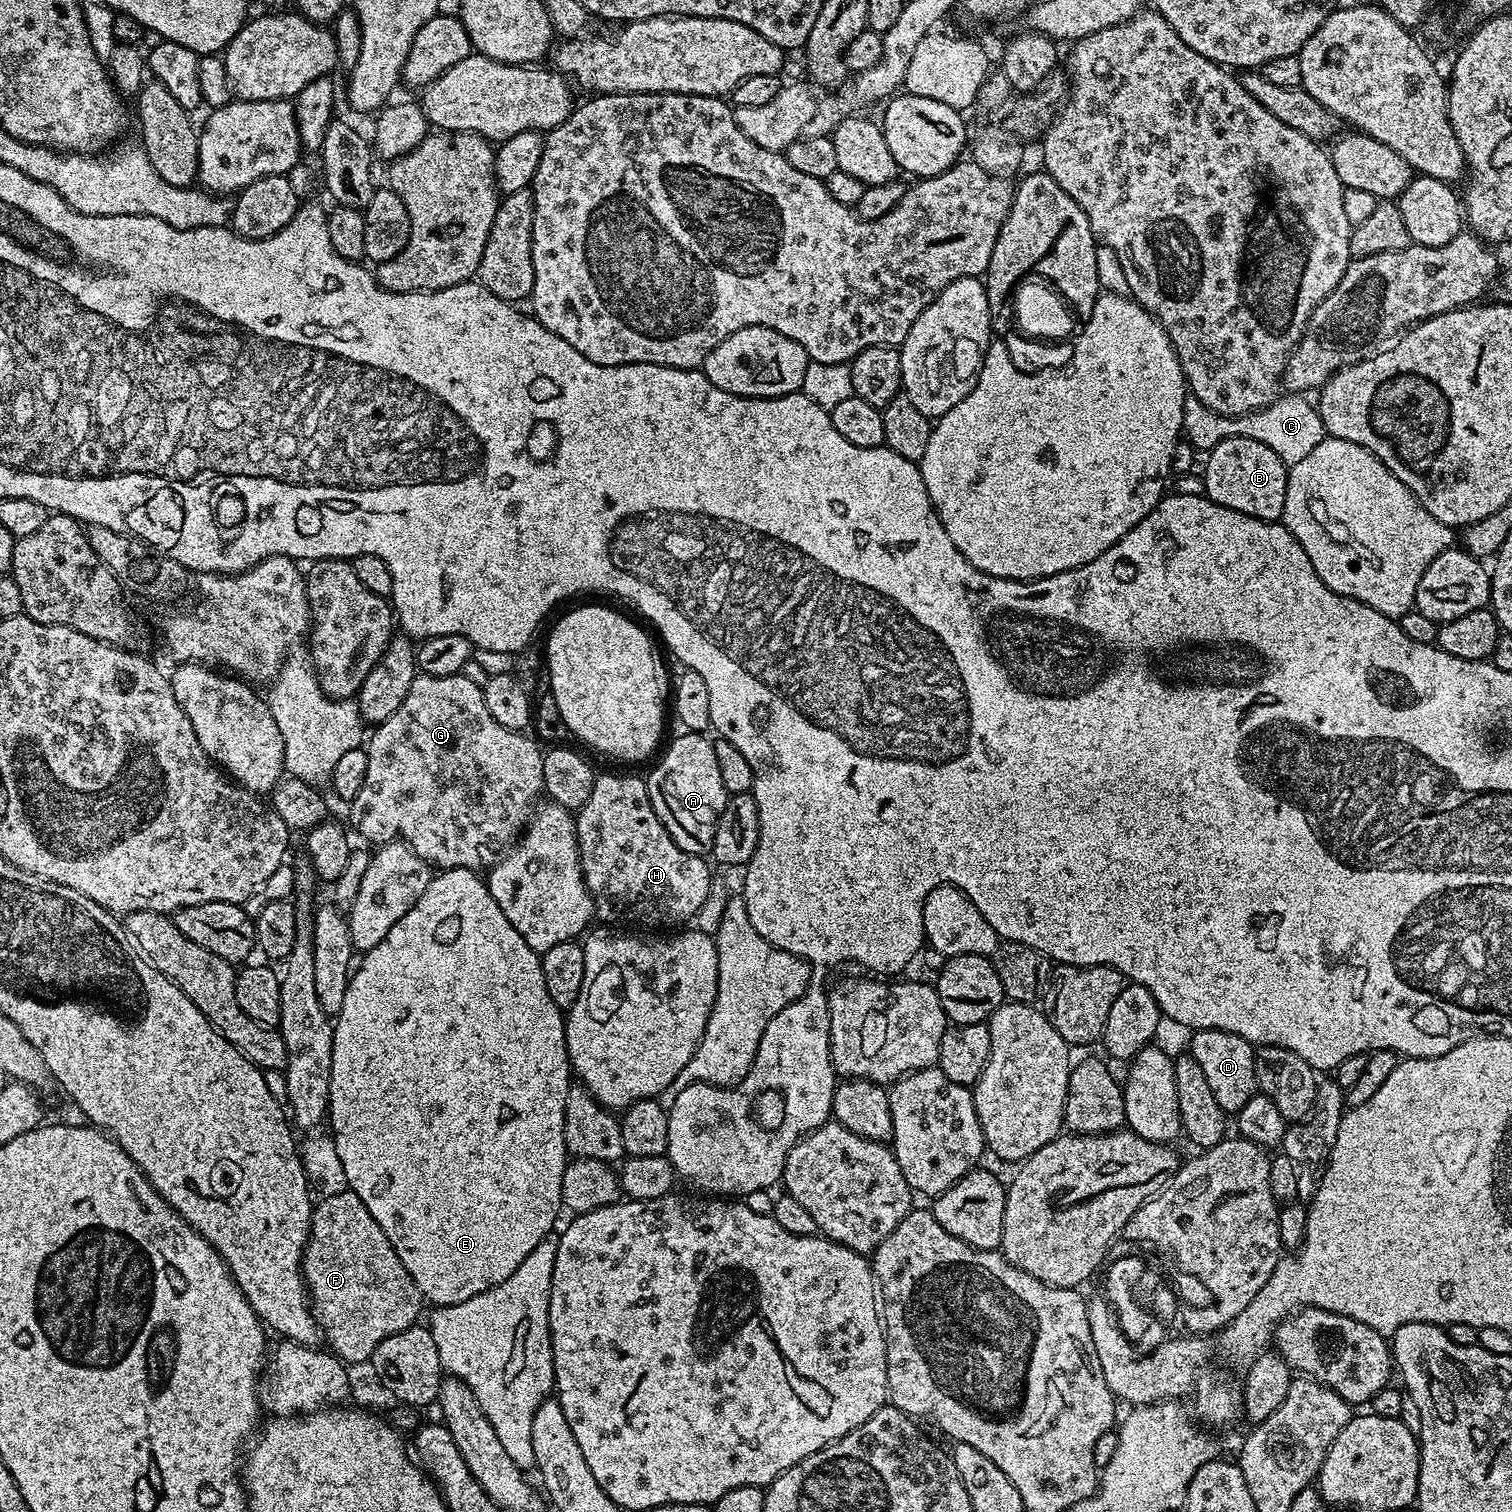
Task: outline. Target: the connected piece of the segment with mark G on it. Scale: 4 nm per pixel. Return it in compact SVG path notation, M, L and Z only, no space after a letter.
M463 674L459 676L416 675L414 682L410 682L410 691L406 693L406 698L402 698L402 706L398 706L398 710L394 710L394 714L390 714L390 718L386 718L386 722L375 725L373 732L376 733L373 736L371 733L366 744L368 753L366 782L362 782L362 790L358 790L358 794L350 801L349 808L352 809L349 810L348 816L352 819L357 834L362 839L369 840L372 846L390 844L394 840L401 839L404 843L409 844L423 860L427 860L437 869L479 869L481 867L479 865L480 851L483 848L496 848L499 844L504 844L503 846L511 845L523 833L534 811L534 805L541 799L539 796L542 796L544 792L544 779L542 778L544 752L541 745L531 735L528 737L528 734L524 732L515 732L506 726L501 726L490 715L490 710L486 710L483 688L474 686L474 682L470 682L470 678L466 678Z

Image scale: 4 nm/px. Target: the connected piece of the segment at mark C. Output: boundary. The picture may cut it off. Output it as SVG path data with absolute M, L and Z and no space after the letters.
M1189 394L1184 400L1184 432L1187 443L1197 450L1211 450L1226 438L1254 438L1262 446L1270 446L1278 458L1286 465L1297 464L1326 438L1324 423L1319 407L1300 394L1284 394L1270 406L1248 412L1245 416L1223 416L1198 402L1198 398Z

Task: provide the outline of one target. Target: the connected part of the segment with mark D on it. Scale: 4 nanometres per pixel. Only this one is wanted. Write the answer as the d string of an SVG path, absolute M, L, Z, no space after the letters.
M1201 1028L1193 1031L1192 1048L1190 1054L1198 1066L1202 1066L1202 1075L1206 1077L1206 1083L1210 1091L1214 1093L1214 1099L1218 1106L1222 1106L1225 1114L1235 1114L1250 1102L1250 1098L1257 1095L1256 1086L1256 1048L1246 1038L1242 1038L1233 1032L1226 1030L1214 1030L1213 1028Z

